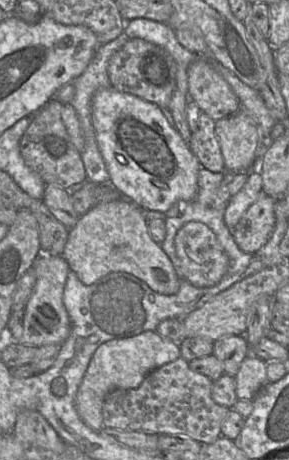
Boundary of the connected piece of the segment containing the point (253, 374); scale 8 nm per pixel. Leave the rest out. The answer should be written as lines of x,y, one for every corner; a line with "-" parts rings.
249,354
235,376
238,399
254,400
268,383
266,361

